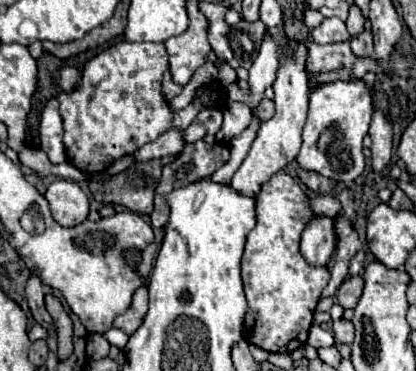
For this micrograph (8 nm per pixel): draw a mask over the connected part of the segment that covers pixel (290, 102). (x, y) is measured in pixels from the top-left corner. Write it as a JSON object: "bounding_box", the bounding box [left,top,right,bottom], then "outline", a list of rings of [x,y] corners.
{"bounding_box":[230,40,310,198],"outline":[[[288,40],[288,44],[282,48],[282,60],[280,68],[276,72],[276,80],[272,84],[274,88],[274,106],[276,112],[270,120],[262,122],[256,130],[256,136],[252,140],[250,152],[242,166],[236,170],[230,186],[238,190],[240,194],[246,194],[254,198],[266,178],[276,174],[278,170],[284,170],[288,162],[292,162],[300,150],[302,144],[302,126],[306,122],[306,110],[308,110],[308,92],[310,92],[310,74],[306,70],[306,56],[308,50],[302,40]]]}

